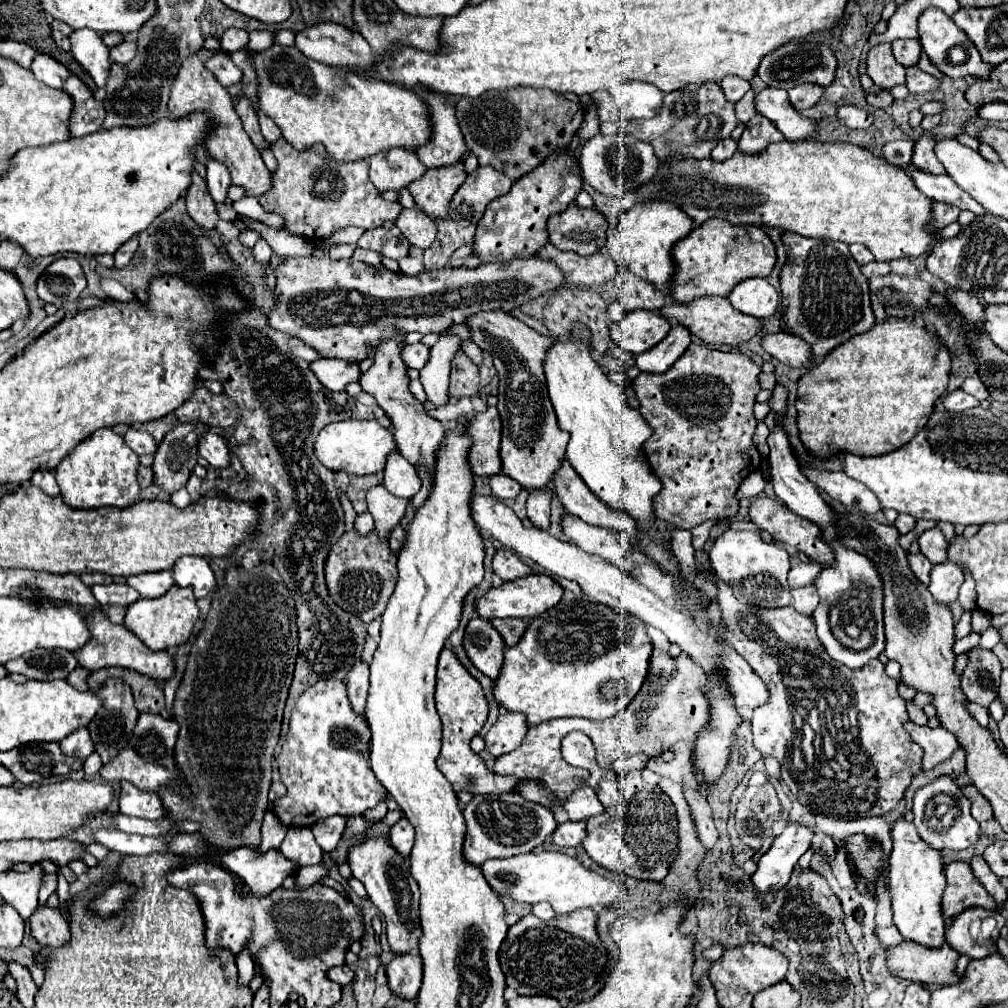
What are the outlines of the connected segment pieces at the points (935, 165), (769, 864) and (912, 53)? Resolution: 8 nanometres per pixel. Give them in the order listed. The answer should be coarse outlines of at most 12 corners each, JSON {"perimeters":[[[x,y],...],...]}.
{"perimeters":[[[922,135],[914,147],[912,165],[940,175],[944,165],[934,153],[934,137]],[[788,823],[750,877],[758,893],[782,889],[810,849],[812,829]],[[916,39],[892,43],[896,61],[912,67],[920,59],[922,45]]]}

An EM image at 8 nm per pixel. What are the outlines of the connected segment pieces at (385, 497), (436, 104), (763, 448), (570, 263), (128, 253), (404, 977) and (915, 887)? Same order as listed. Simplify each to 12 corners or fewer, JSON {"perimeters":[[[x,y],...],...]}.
{"perimeters":[[[384,485],[368,491],[376,535],[388,539],[402,521],[408,499]],[[418,91],[432,117],[432,141],[416,151],[426,167],[470,155],[444,95]],[[758,421],[754,433],[754,445],[762,457],[770,453],[766,445],[768,427],[764,421]],[[548,243],[538,253],[572,286],[600,285],[616,275],[608,253],[582,257]],[[138,239],[126,241],[116,253],[114,267],[126,267],[138,249]],[[394,955],[386,977],[394,995],[414,1001],[422,957]],[[908,819],[892,827],[890,895],[904,939],[944,937],[944,861]]]}

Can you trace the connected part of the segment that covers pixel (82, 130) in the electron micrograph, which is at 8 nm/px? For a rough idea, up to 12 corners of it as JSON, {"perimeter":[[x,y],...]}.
{"perimeter":[[76,75],[62,89],[74,99],[70,135],[100,131],[106,111]]}

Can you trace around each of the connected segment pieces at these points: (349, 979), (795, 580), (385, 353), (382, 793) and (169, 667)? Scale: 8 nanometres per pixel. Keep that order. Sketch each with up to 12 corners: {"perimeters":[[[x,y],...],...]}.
{"perimeters":[[[348,965],[332,967],[328,977],[342,987],[352,985],[356,975]],[[796,563],[788,573],[792,589],[814,583],[818,563]],[[404,335],[382,341],[360,385],[392,419],[414,467],[432,471],[444,439],[408,391]],[[346,681],[298,697],[276,757],[288,827],[362,815],[388,791]],[[100,609],[74,657],[90,671],[126,667],[156,681],[176,673],[168,651],[148,649]]]}

